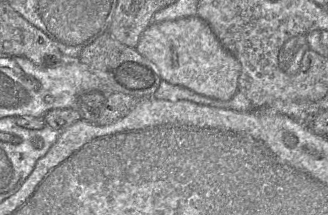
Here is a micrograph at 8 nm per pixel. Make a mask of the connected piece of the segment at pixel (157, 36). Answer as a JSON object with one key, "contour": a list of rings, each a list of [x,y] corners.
{"contour":[[[200,17],[152,22],[135,48],[157,69],[162,80],[188,88],[198,94],[229,100],[238,90],[241,64]]]}

